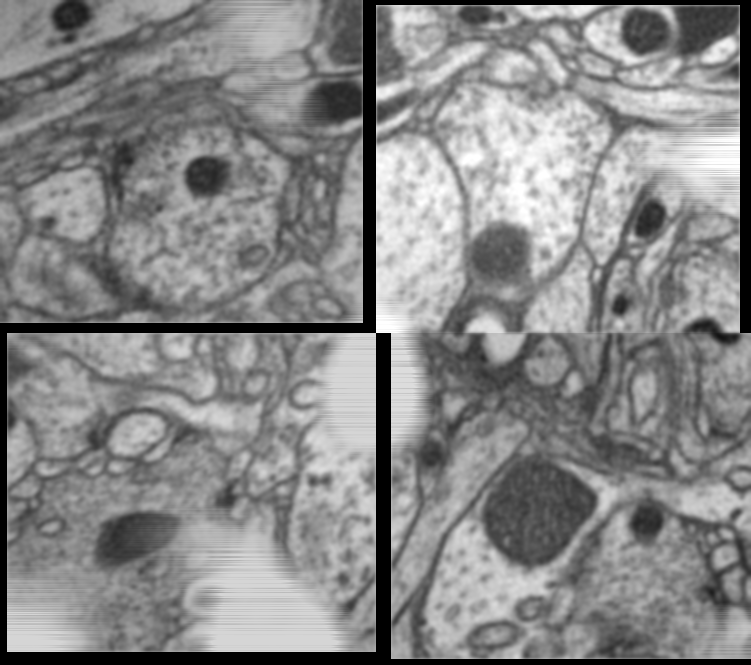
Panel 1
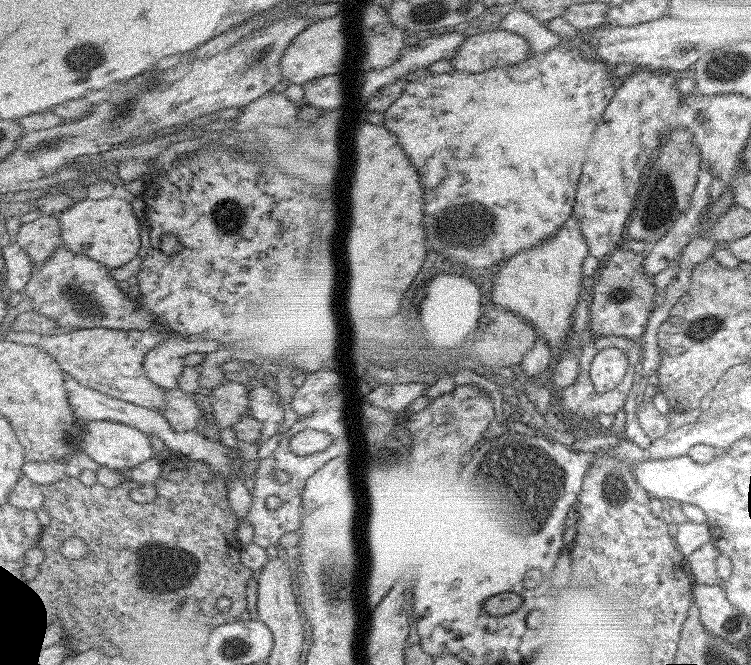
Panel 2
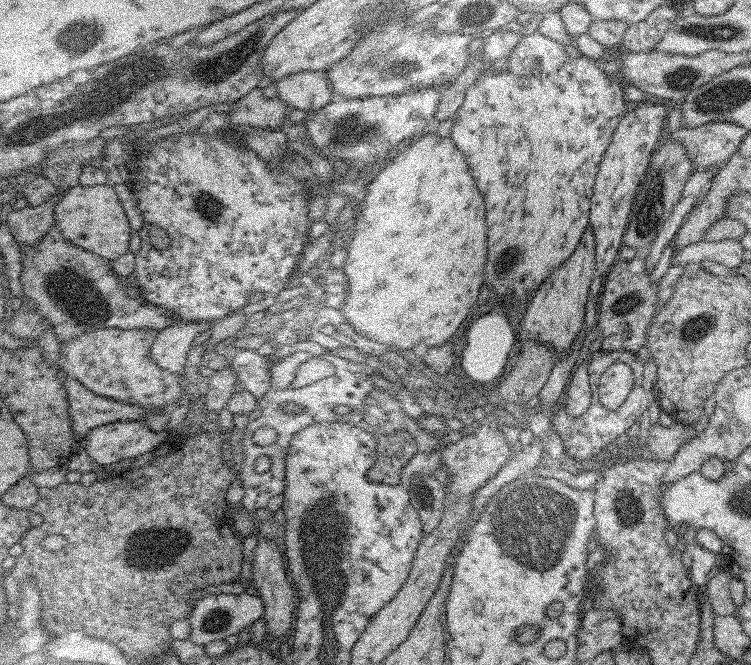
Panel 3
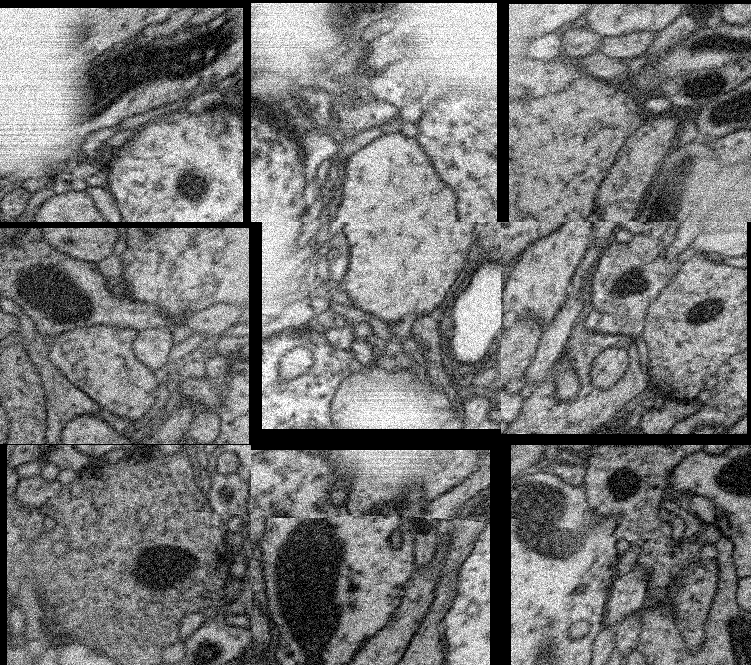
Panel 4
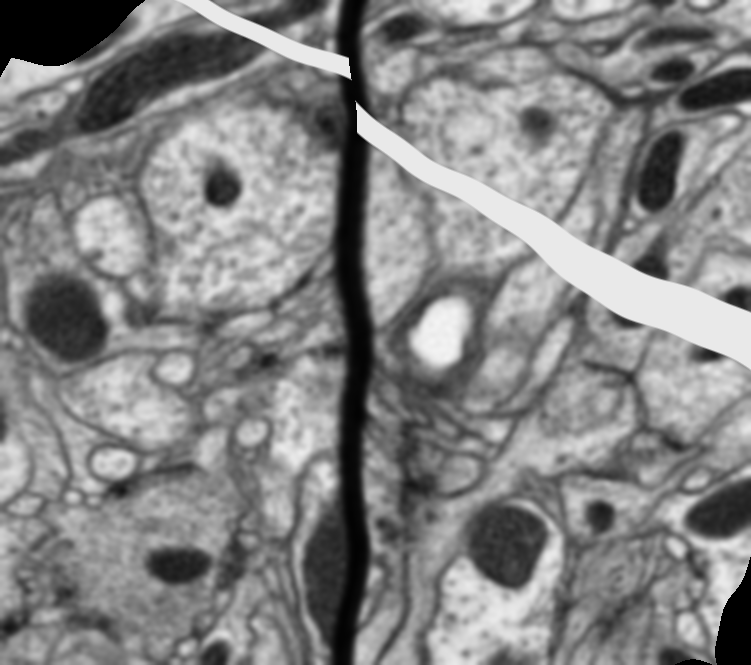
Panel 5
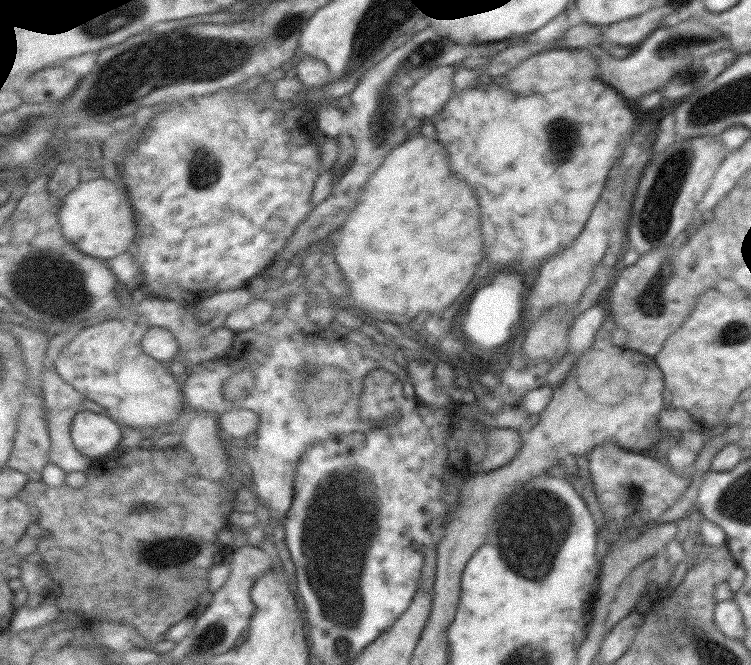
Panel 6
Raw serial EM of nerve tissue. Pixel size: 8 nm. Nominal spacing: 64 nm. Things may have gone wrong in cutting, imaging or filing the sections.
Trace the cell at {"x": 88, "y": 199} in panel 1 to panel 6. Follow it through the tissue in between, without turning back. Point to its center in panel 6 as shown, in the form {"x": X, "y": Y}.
{"x": 98, "y": 213}

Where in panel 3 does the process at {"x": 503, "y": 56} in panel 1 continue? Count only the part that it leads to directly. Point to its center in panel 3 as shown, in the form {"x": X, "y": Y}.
{"x": 533, "y": 55}

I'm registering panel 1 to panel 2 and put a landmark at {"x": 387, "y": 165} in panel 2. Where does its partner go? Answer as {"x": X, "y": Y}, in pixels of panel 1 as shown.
{"x": 438, "y": 178}

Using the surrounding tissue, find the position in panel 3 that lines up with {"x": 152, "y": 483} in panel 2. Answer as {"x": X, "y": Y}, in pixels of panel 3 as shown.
{"x": 147, "y": 471}

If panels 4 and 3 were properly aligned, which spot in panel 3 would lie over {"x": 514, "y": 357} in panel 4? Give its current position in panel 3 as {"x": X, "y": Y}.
{"x": 536, "y": 370}

